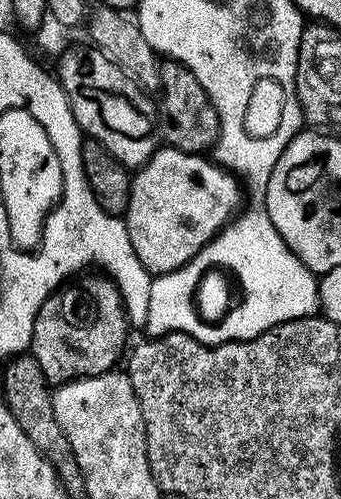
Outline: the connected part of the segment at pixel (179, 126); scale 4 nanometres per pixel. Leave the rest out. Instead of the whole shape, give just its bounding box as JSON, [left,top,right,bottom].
[157,60,219,154]

